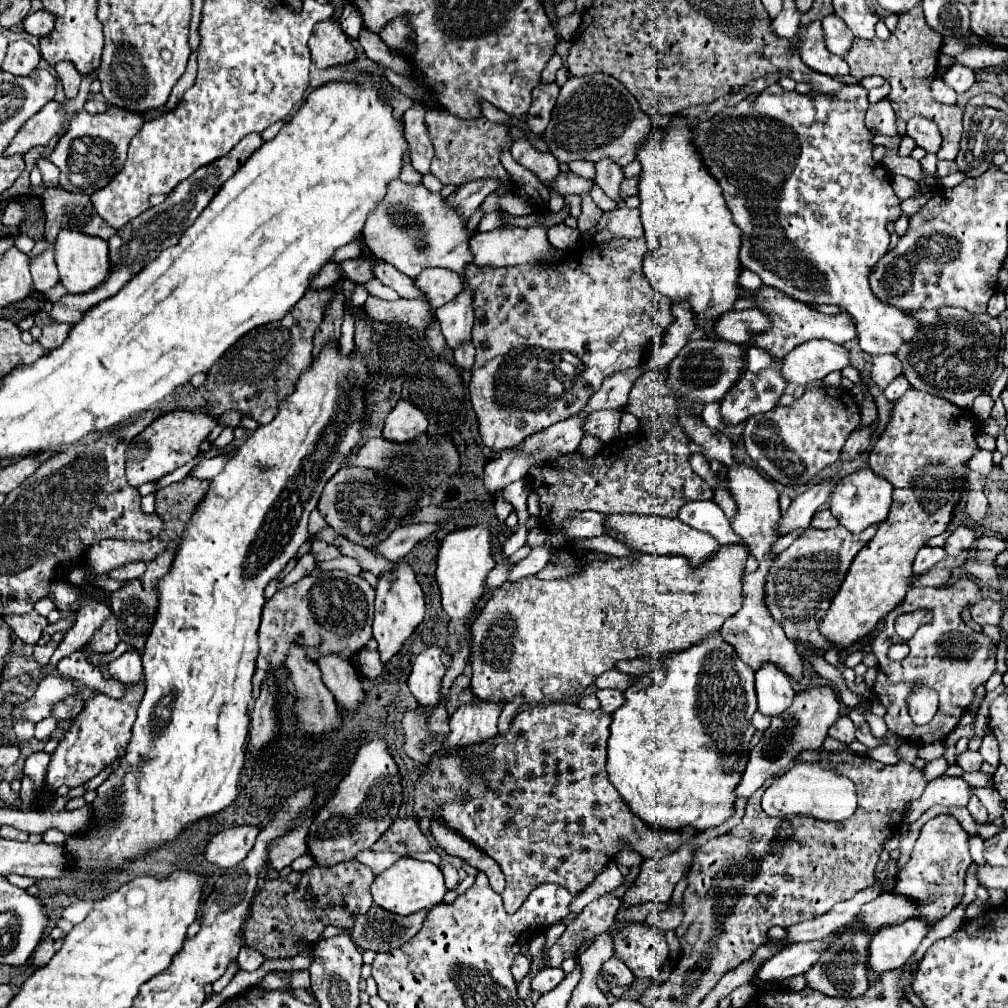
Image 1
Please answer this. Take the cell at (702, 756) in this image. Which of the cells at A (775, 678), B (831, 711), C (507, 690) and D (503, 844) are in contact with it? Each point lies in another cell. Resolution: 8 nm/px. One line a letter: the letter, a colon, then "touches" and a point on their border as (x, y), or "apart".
A: touches (755, 691)
B: touches (742, 774)
C: touches (692, 644)
D: touches (619, 792)

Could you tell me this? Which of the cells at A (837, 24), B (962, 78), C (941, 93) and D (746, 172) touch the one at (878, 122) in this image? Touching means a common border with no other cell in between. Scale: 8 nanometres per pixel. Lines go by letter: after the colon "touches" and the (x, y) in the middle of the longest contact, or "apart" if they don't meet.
A: apart
B: apart
C: apart
D: touches (864, 121)

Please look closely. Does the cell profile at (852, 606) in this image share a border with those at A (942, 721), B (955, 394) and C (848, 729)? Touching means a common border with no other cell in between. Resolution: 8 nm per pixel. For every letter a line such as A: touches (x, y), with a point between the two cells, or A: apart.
A: touches (899, 605)
B: touches (941, 398)
C: apart

